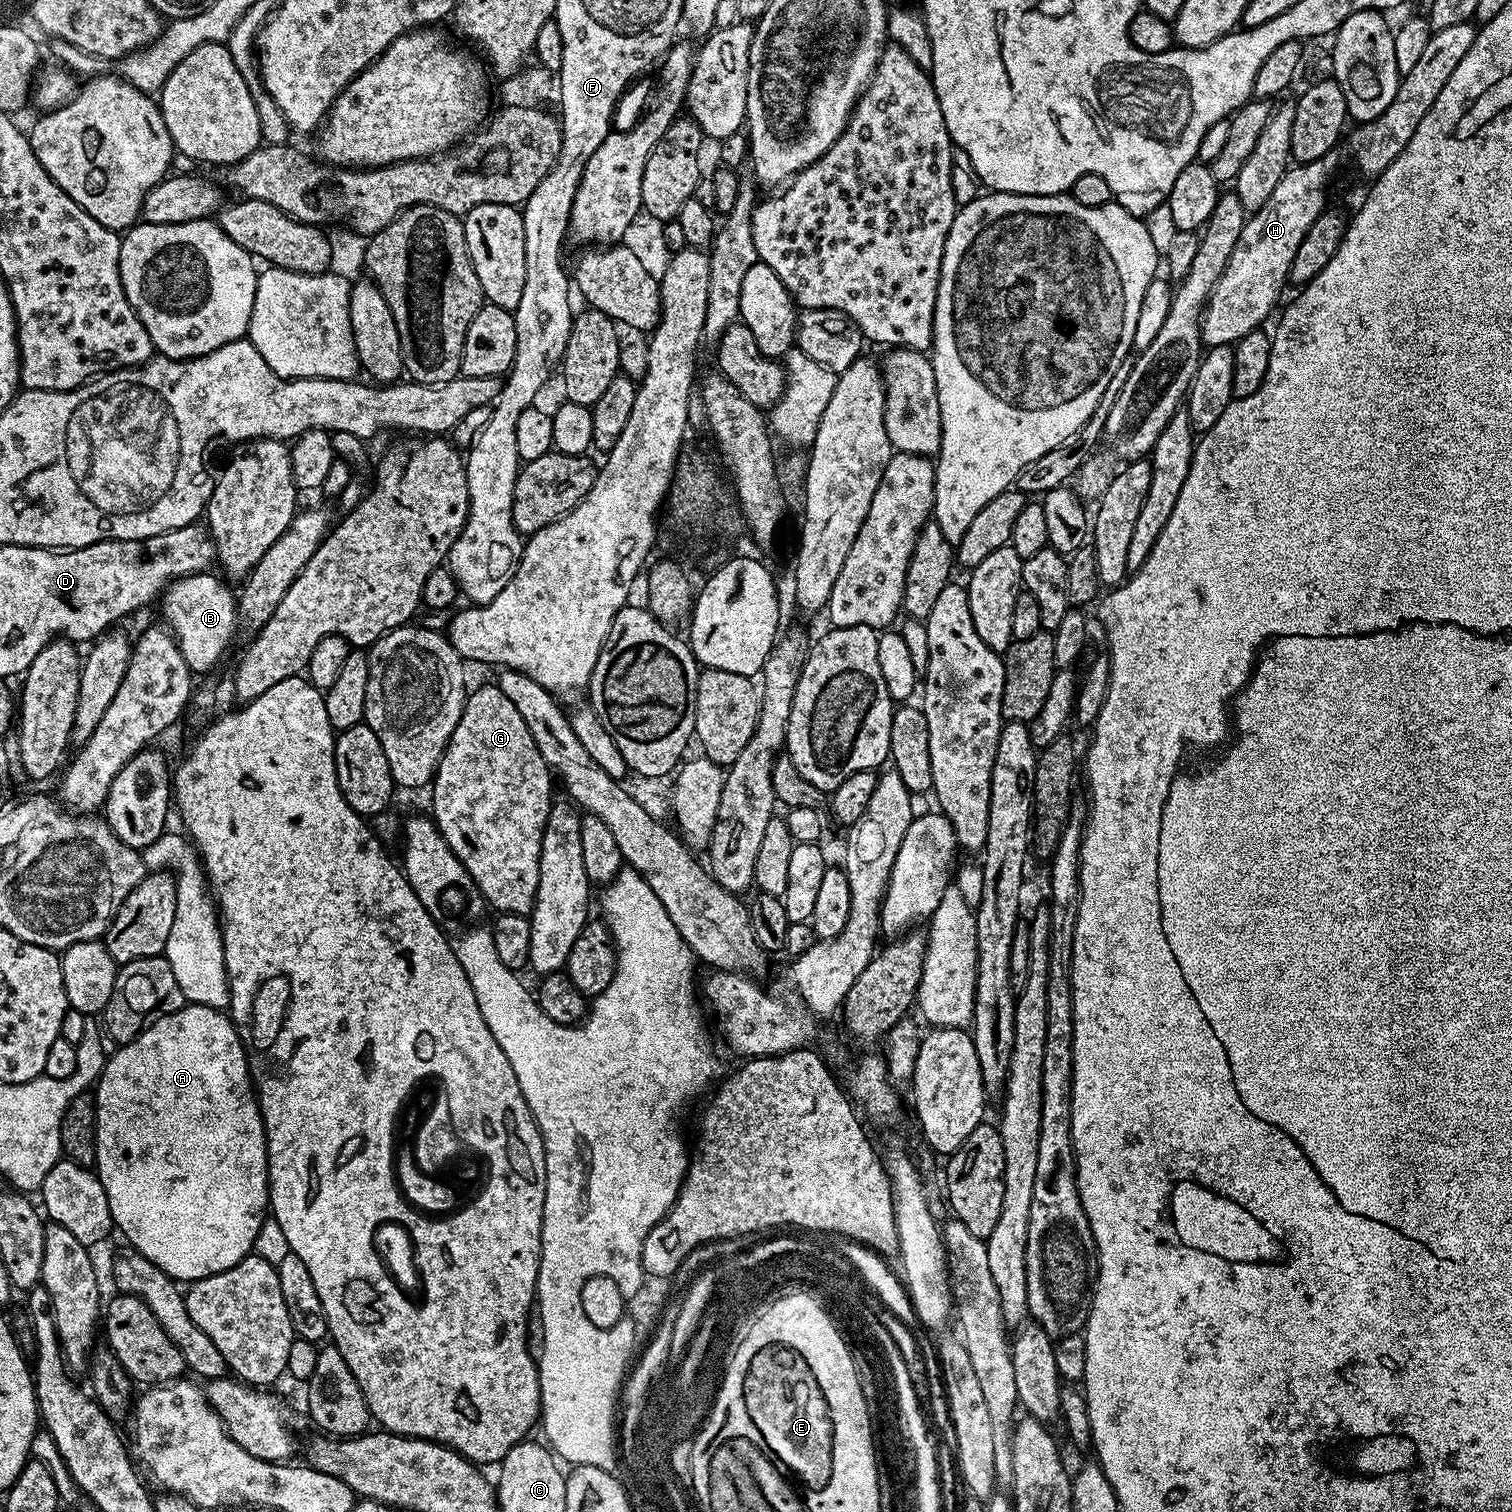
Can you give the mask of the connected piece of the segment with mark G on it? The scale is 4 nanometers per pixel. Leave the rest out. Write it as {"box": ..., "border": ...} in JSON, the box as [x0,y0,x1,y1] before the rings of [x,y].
{"box":[430,683,554,916],"border":[[[495,683],[484,684],[473,692],[471,689],[458,726],[448,739],[436,775],[432,777],[430,816],[446,838],[450,850],[454,850],[462,866],[466,866],[481,897],[485,901],[488,899],[497,908],[497,913],[528,916],[532,911],[538,890],[542,834],[554,803],[552,780],[554,784],[553,773],[542,754],[538,754],[538,746],[534,746],[534,738],[514,702],[510,702]]]}

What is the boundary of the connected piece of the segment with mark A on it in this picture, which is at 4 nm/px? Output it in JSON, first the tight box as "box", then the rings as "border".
{"box":[94,1003,268,1282],"border":[[[185,1003],[183,1008],[174,1010],[174,1014],[166,1014],[162,1018],[158,1018],[158,1022],[154,1022],[154,1026],[150,1026],[142,1034],[138,1034],[129,1044],[119,1045],[115,1049],[117,1052],[107,1057],[104,1062],[104,1069],[99,1080],[94,1085],[94,1099],[96,1102],[96,1162],[94,1171],[99,1176],[102,1186],[106,1190],[106,1198],[110,1202],[110,1214],[112,1215],[112,1223],[121,1232],[130,1243],[133,1244],[135,1251],[141,1256],[145,1256],[150,1262],[154,1262],[154,1266],[158,1266],[164,1273],[171,1276],[177,1282],[191,1282],[193,1280],[201,1280],[207,1276],[218,1274],[222,1270],[230,1270],[230,1266],[238,1266],[238,1262],[242,1262],[249,1256],[254,1249],[254,1238],[258,1238],[258,1230],[262,1226],[262,1222],[266,1219],[268,1207],[268,1151],[266,1150],[266,1134],[264,1133],[264,1123],[262,1122],[262,1114],[260,1113],[260,1101],[256,1099],[256,1089],[252,1086],[252,1078],[248,1074],[248,1055],[244,1049],[244,1043],[240,1040],[238,1030],[234,1026],[231,1015],[227,1011],[211,1008],[210,1006],[202,1006],[201,1004]]]}

